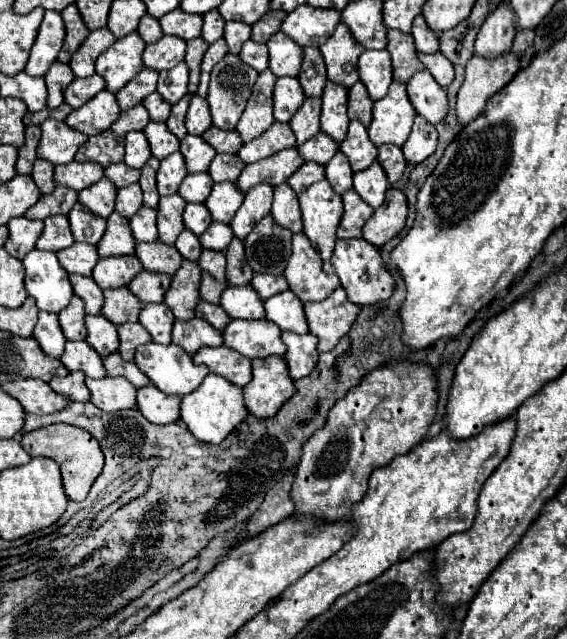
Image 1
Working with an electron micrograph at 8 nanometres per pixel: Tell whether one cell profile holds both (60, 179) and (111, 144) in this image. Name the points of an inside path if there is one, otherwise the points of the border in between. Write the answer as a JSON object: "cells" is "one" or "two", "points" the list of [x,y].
{"cells":"two","points":[[74,160],[80,162],[90,161],[93,163],[99,163],[99,165],[101,165],[101,167],[104,168]]}

